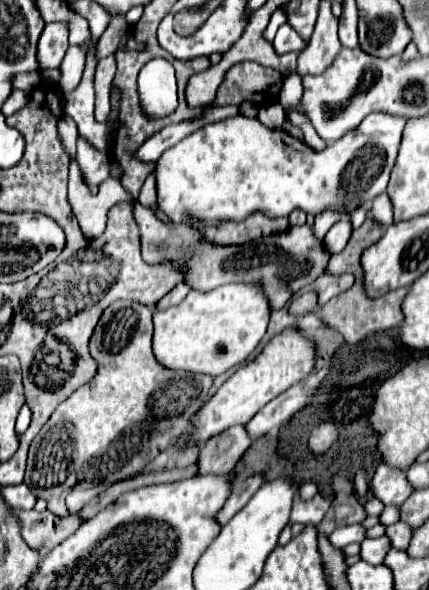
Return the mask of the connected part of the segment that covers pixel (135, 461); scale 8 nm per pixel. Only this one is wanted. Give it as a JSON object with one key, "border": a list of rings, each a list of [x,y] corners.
{"border":[[[118,300],[102,312],[94,328],[94,336],[90,338],[90,356],[94,356],[98,364],[94,380],[72,392],[72,396],[68,396],[52,412],[48,424],[42,426],[28,450],[24,484],[30,484],[30,488],[34,488],[34,494],[46,500],[48,510],[60,516],[64,516],[64,498],[74,486],[118,482],[140,472],[152,458],[166,450],[174,438],[172,426],[176,424],[178,416],[198,410],[208,400],[208,392],[212,386],[210,376],[166,370],[156,362],[152,354],[150,308],[128,300]]]}

